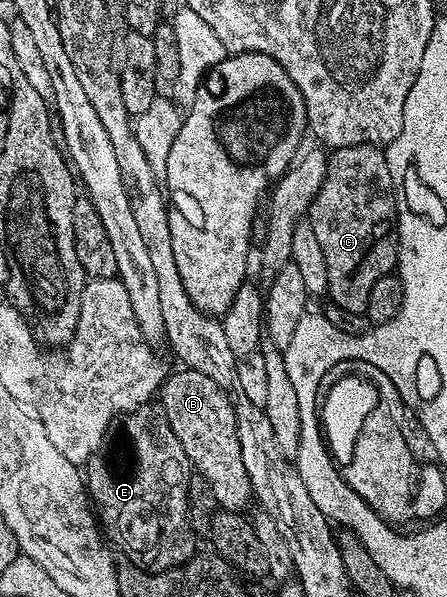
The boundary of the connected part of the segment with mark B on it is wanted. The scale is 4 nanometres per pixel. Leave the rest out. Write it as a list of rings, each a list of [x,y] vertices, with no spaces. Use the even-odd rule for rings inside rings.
[[[183,367],[177,370],[177,373],[169,372],[165,376],[164,384],[158,390],[159,408],[170,423],[174,435],[178,435],[178,443],[182,443],[182,451],[186,451],[193,470],[205,477],[207,492],[212,493],[215,504],[229,513],[244,513],[247,505],[253,504],[254,498],[250,475],[246,473],[246,466],[242,463],[242,447],[238,443],[236,412],[232,401],[224,389],[218,387],[214,379],[210,379],[210,375],[202,375],[202,371]]]

